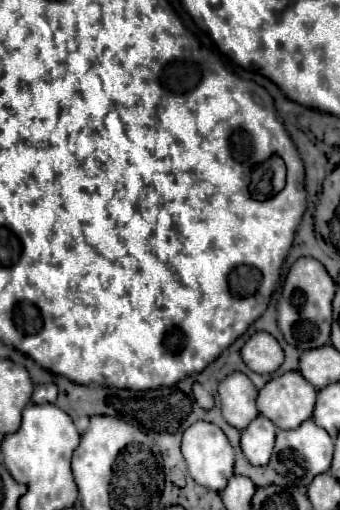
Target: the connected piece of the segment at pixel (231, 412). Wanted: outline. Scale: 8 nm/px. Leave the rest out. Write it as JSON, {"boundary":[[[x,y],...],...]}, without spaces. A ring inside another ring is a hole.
{"boundary":[[[233,372],[219,384],[219,398],[223,418],[237,430],[245,430],[259,416],[255,404],[257,388],[243,372]]]}

